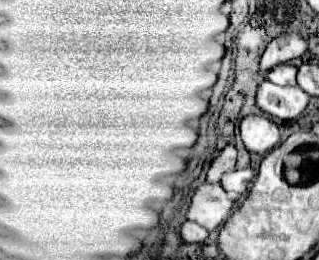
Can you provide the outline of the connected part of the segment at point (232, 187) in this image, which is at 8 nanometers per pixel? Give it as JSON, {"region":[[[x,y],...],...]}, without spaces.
{"region":[[[242,168],[242,170],[232,170],[228,174],[224,174],[222,178],[222,188],[228,192],[228,194],[244,194],[248,190],[248,184],[250,180],[254,178],[254,170],[252,168]]]}

